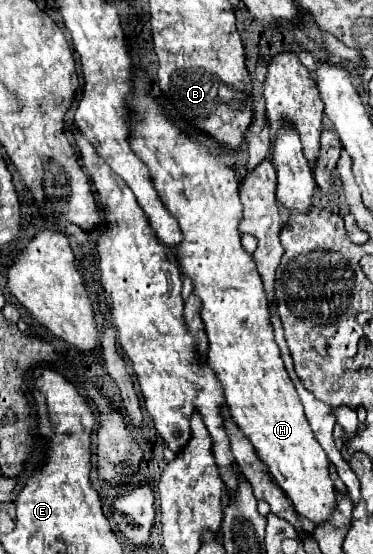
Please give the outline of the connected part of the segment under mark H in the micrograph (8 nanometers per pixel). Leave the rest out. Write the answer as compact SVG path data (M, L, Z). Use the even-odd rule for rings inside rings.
M134 70L134 96L132 104L136 108L136 116L132 122L132 138L130 146L136 156L150 168L156 192L160 194L164 206L172 212L178 220L180 230L184 234L182 244L176 248L176 262L194 280L194 294L202 300L200 316L206 324L208 332L208 364L216 370L218 380L224 384L226 404L232 414L232 420L244 432L244 436L252 442L260 460L268 466L270 476L274 482L284 490L284 494L292 500L294 510L308 518L314 526L324 524L330 520L336 508L336 488L330 480L328 468L330 460L318 440L312 434L312 428L304 416L304 408L296 394L296 388L284 368L280 348L274 340L274 330L270 324L268 300L264 296L262 278L256 272L256 264L252 256L240 244L240 230L238 224L242 220L242 204L238 198L238 180L236 174L228 168L228 164L220 158L210 154L202 144L188 138L178 130L172 118L166 114L162 106L154 98L148 96L148 78L142 70Z

